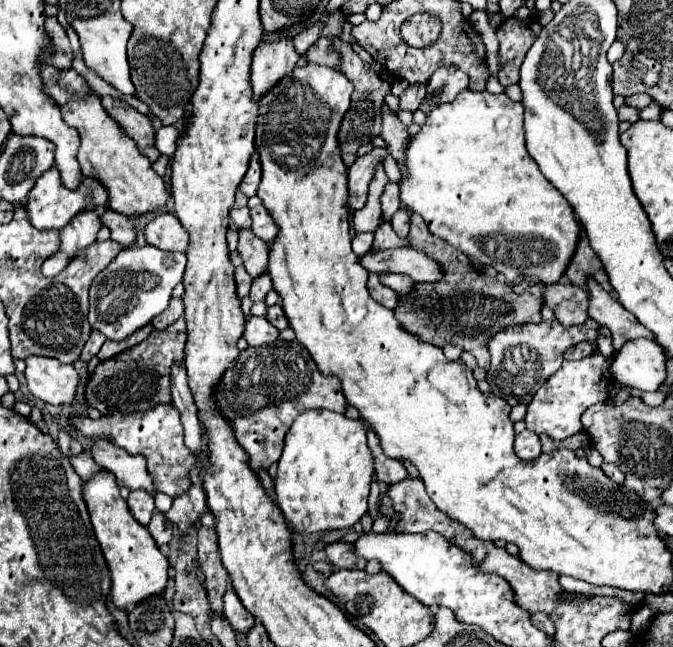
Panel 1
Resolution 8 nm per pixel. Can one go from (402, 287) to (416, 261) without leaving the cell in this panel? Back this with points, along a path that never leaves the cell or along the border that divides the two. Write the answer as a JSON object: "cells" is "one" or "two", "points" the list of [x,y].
{"cells":"two","points":[[379,275],[385,272],[406,274],[410,279],[412,279],[412,281],[415,281],[416,283]]}

